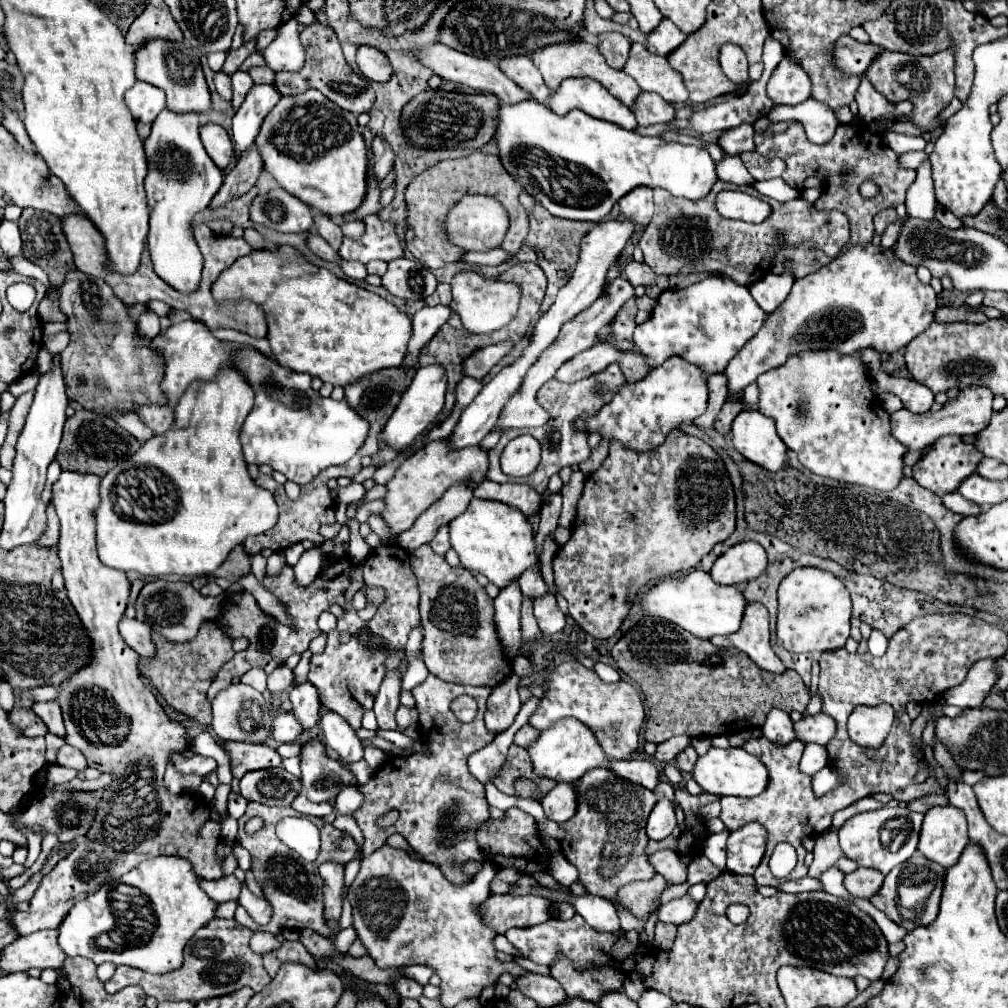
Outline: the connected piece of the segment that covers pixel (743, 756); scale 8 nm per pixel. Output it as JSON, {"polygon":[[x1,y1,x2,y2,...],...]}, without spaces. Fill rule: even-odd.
{"polygon":[[712,746,704,756,700,756,696,760,694,770,692,770,692,778,708,794,714,794,714,796,744,796,744,798,750,798,750,796,758,796,766,788,768,772,766,772,764,764,756,756,748,754,742,748,722,750,722,748,714,748]]}

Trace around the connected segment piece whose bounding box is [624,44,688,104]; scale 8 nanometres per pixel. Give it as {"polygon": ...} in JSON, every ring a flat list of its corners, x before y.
{"polygon":[[632,44,624,72,630,74,642,90,656,92,666,102,688,102,688,92,682,84,682,76,670,68,664,56,650,54,644,44]]}

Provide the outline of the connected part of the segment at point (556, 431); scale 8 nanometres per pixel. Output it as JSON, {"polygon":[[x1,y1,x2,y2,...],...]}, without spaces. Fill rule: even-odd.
{"polygon":[[618,362,610,364,606,370,586,378,586,380,580,380,580,382,574,382,574,384,566,384,566,382,560,382,556,378,548,380,540,390,538,390,538,404,546,408,546,412,550,414,550,420,546,422,546,426,542,428,516,428,516,430,508,430,502,434,500,442,490,450,490,470,486,474,486,478,494,480,494,482,522,482,522,484,528,484,532,488,536,488,538,492,544,492,546,486,548,486,548,480,552,474,560,472,564,466,578,466,582,464,588,456,590,456,590,448,588,448,588,438,586,434,578,434,578,432,572,432,572,422,582,414,582,412,596,412,598,408,602,408,602,404,610,402,610,398,614,396,614,392,618,390,618,386,622,386,626,380,624,380,624,374,620,372,620,366],[520,434,532,434,534,438,540,440,542,444,542,460,540,460,540,466,536,468,536,472,532,472,530,476,526,478,510,478,506,476,502,470,500,470,500,454,504,450,504,446,514,440,516,436]]}

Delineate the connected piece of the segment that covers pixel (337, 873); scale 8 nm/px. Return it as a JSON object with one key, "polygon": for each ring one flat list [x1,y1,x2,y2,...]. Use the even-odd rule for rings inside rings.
{"polygon":[[328,860,318,866,318,872,324,880,324,888,322,888,324,916,328,928,334,934,340,932,340,916,342,916,342,900,344,900,344,870,346,866,336,860]]}

